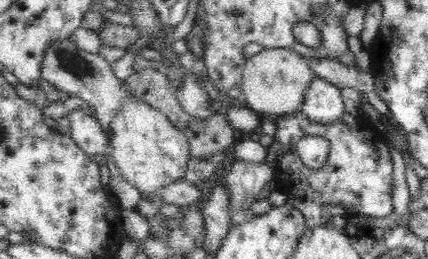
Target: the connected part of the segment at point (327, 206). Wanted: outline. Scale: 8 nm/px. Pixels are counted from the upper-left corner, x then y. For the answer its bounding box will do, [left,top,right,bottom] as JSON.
[273,111,395,228]

